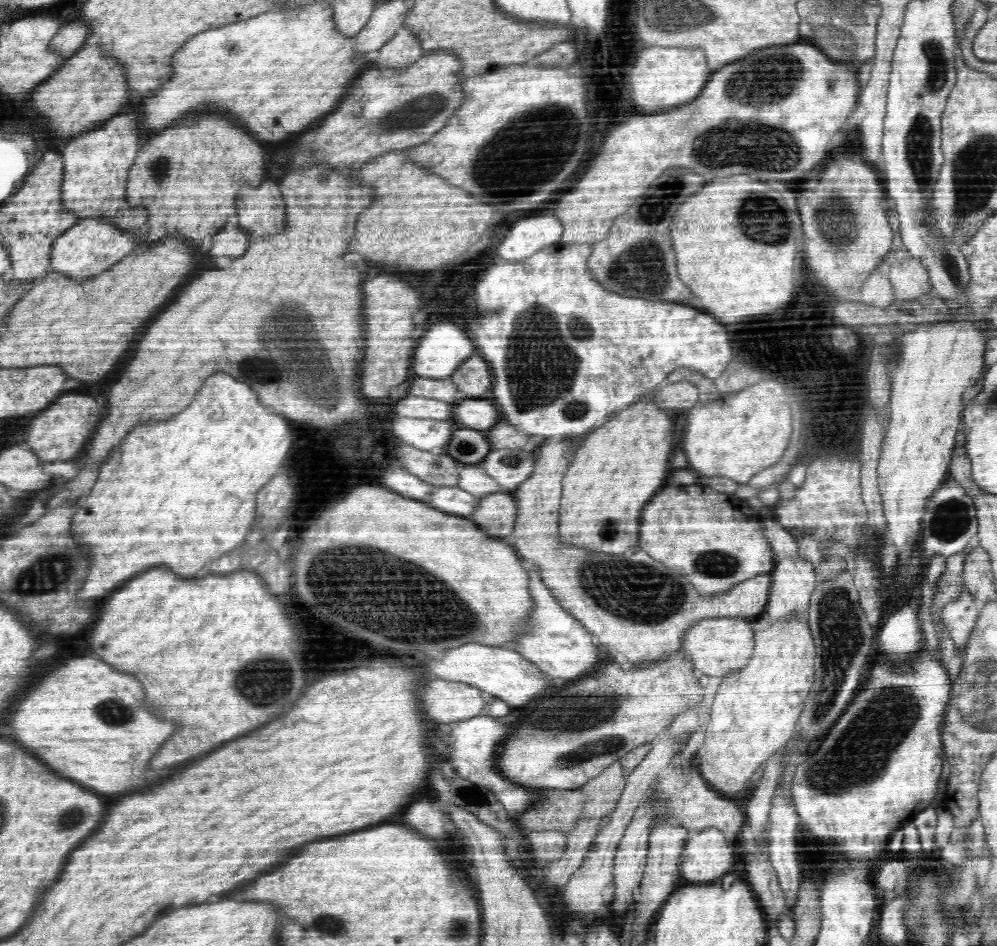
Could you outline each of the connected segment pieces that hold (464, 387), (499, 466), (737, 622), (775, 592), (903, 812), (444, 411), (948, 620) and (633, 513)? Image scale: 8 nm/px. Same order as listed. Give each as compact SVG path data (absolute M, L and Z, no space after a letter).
M472 356L462 364L462 368L458 368L450 376L450 380L458 386L458 390L462 390L468 396L466 399L470 399L488 392L492 388L494 376L492 376L490 364L484 362L484 358Z
M531 448L490 450L480 465L496 484L511 493L535 472L535 451Z
M718 617L700 620L691 626L681 639L681 652L695 670L711 677L715 682L748 664L753 655L753 631L756 621L744 617Z
M792 554L792 556L776 558L775 567L770 572L772 586L766 606L766 612L769 614L768 621L770 622L776 621L778 618L788 617L790 614L806 616L811 594L816 588L815 565L808 558L800 558L795 554Z
M929 641L927 650L907 670L889 670L881 664L871 665L868 682L859 688L844 714L828 730L826 738L800 761L791 794L798 816L812 834L838 844L852 840L888 842L890 832L913 821L922 810L933 806L946 763L941 729L954 682L939 659L938 647Z
M408 396L398 402L395 414L397 417L432 418L432 420L448 420L454 414L454 406L448 402L421 396Z
M962 592L959 599L945 604L941 610L941 619L954 641L954 647L964 654L967 640L979 617L981 607L973 599L973 596Z
M640 398L636 404L615 412L602 426L589 433L577 450L578 454L561 482L564 494L559 510L560 540L568 540L569 545L580 548L622 554L626 548L638 544L636 524L640 524L640 512L656 490L660 490L660 482L668 476L668 462L674 450L672 410L660 410L658 400Z

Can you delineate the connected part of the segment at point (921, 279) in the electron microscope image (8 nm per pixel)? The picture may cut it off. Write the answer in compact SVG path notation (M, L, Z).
M914 257L906 263L893 261L886 274L892 284L893 301L900 304L921 298L932 289L927 266Z

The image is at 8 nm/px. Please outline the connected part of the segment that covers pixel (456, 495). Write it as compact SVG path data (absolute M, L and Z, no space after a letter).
M458 486L436 487L436 490L421 499L422 502L432 505L442 512L452 512L452 515L468 516L480 504L480 498L462 490Z

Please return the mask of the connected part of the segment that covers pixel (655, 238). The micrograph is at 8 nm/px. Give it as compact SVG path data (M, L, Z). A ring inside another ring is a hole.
M674 168L672 172L664 172L644 198L635 200L634 204L622 215L614 219L606 240L594 244L592 255L588 258L588 268L596 272L596 281L604 284L604 289L612 288L612 292L624 292L624 296L646 300L672 301L684 306L702 306L700 298L692 294L691 289L678 278L676 272L676 252L672 250L670 224L680 204L696 194L704 184L700 176L694 172L680 172Z

